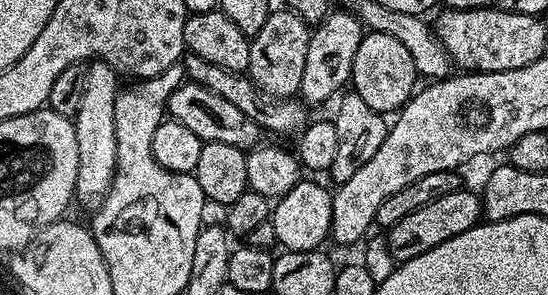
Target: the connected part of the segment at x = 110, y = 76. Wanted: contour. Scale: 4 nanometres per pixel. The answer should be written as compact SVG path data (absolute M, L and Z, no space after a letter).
M91 61L86 66L84 97L80 100L80 112L72 119L76 132L76 188L77 205L97 208L106 199L106 193L116 172L116 96L120 89L120 75L107 62Z

